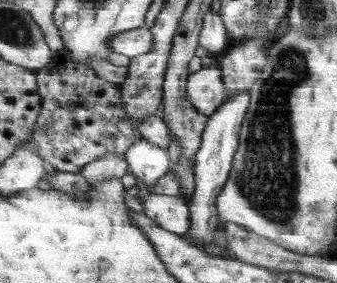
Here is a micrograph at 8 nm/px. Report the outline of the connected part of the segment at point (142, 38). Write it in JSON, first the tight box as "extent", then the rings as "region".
{"extent":[110,27,154,60],"region":[[[148,27],[121,32],[110,39],[111,52],[122,54],[129,60],[150,53],[154,47],[153,32]]]}

